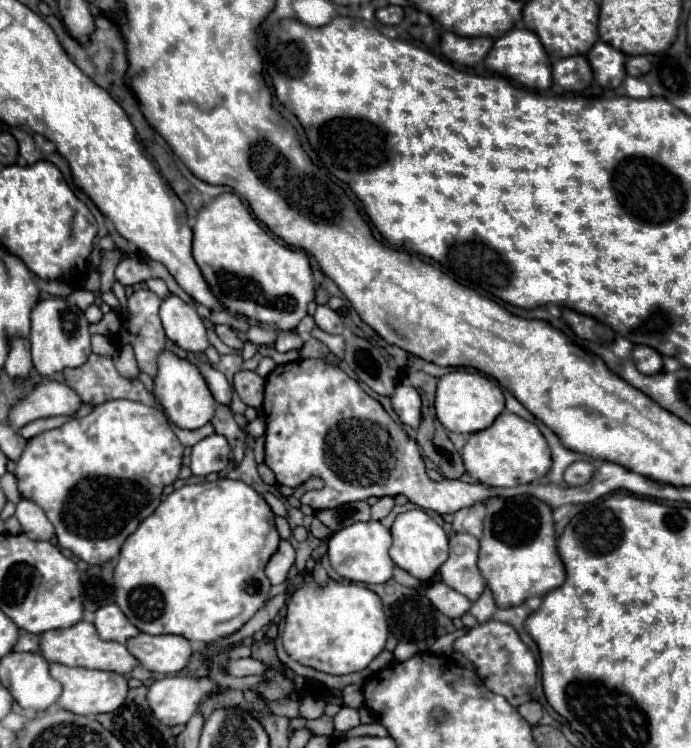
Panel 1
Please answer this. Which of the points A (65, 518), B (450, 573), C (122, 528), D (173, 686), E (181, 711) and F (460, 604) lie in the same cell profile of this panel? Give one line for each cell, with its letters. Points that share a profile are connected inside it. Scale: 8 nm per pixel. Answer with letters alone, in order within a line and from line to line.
A C
B
D E
F

